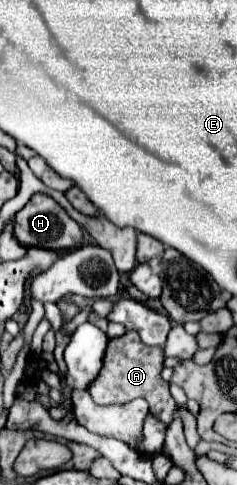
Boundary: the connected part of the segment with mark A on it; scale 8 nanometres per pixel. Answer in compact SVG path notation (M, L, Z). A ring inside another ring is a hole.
M127 331L123 337L109 341L107 353L103 359L103 369L97 375L97 379L89 385L89 393L98 405L127 403L129 399L143 397L149 403L149 411L157 419L161 419L163 423L171 423L175 419L177 403L169 393L169 383L163 381L163 377L161 377L163 361L165 361L163 347L147 347L141 343L137 333Z

